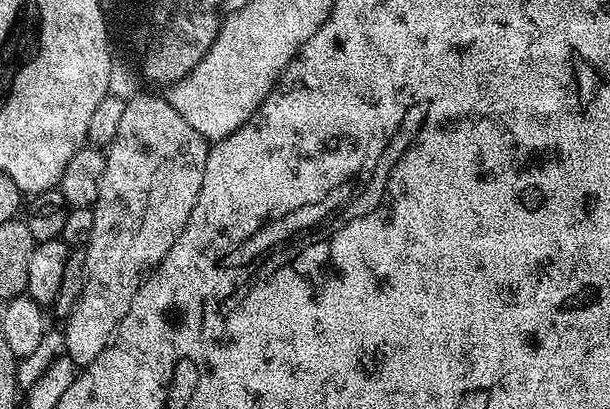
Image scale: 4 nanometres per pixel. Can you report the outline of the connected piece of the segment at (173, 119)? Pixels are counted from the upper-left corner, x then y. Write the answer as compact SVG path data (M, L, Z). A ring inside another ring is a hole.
M139 94L125 99L122 123L114 142L108 145L104 158L104 174L98 186L98 198L92 208L94 234L87 242L87 279L80 296L67 313L68 325L63 325L64 352L76 366L87 366L106 350L116 328L122 322L134 294L144 284L144 278L166 258L166 250L178 242L194 202L198 202L198 190L202 190L202 170L206 170L206 158L210 147L205 140L163 95Z

